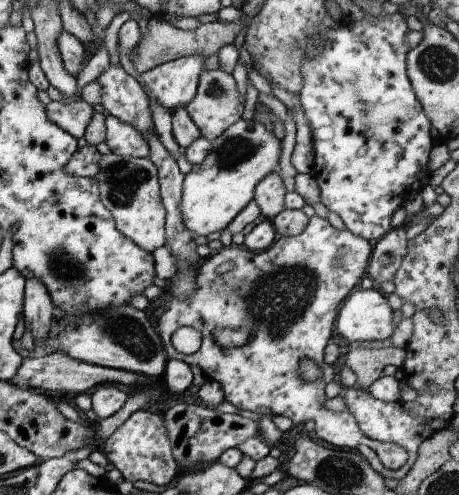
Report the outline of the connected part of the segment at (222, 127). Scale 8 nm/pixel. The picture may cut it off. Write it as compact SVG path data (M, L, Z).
M204 69L199 76L196 96L185 106L201 136L212 142L222 136L233 124L242 119L244 101L236 87L234 77L223 70Z

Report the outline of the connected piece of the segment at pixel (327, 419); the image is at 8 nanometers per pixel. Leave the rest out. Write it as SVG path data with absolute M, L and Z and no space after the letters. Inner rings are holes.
M313 216L306 228L296 236L281 237L275 240L265 251L251 251L243 245L231 244L213 252L206 258L204 265L197 272L195 293L188 299L172 297L168 302L168 310L158 318L158 334L161 338L168 359L178 359L188 366L199 366L210 381L216 381L224 393L224 398L239 410L250 410L268 417L282 416L290 425L314 420L316 434L324 442L340 448L357 449L364 445L374 449L387 469L397 471L408 460L408 451L399 444L385 443L367 437L360 430L356 417L348 410L337 413L324 409L328 400L325 394L326 385L334 380L334 365L325 361L325 348L333 339L335 322L343 302L352 290L368 275L367 268L373 248L365 238L352 234L348 229L344 232L334 227L328 220ZM336 260L344 260L343 266L336 266ZM190 326L202 335L198 352L185 355L174 350L170 336L180 328ZM246 327L251 332L249 341L241 347L223 349L214 340L213 332L220 328ZM302 359L312 359L322 369L322 378L307 381L299 371Z

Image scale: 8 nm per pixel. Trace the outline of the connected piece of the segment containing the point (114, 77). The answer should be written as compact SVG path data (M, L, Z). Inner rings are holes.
M112 66L102 73L96 80L102 84L102 106L113 117L118 117L122 122L131 124L138 129L148 143L148 134L153 128L153 116L151 114L151 102L137 76L129 75L121 66Z

